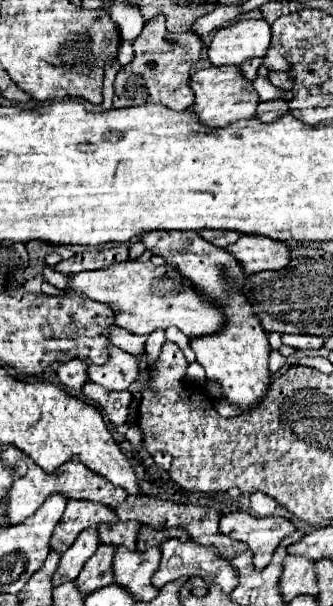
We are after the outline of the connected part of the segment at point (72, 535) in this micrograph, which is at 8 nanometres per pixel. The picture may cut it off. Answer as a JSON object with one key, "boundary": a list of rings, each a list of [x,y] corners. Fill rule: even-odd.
{"boundary":[[[68,500],[62,520],[60,524],[56,524],[50,540],[52,550],[66,552],[84,528],[102,522],[114,524],[116,512],[112,512],[112,508],[104,508],[104,504],[88,504],[88,500]]]}

